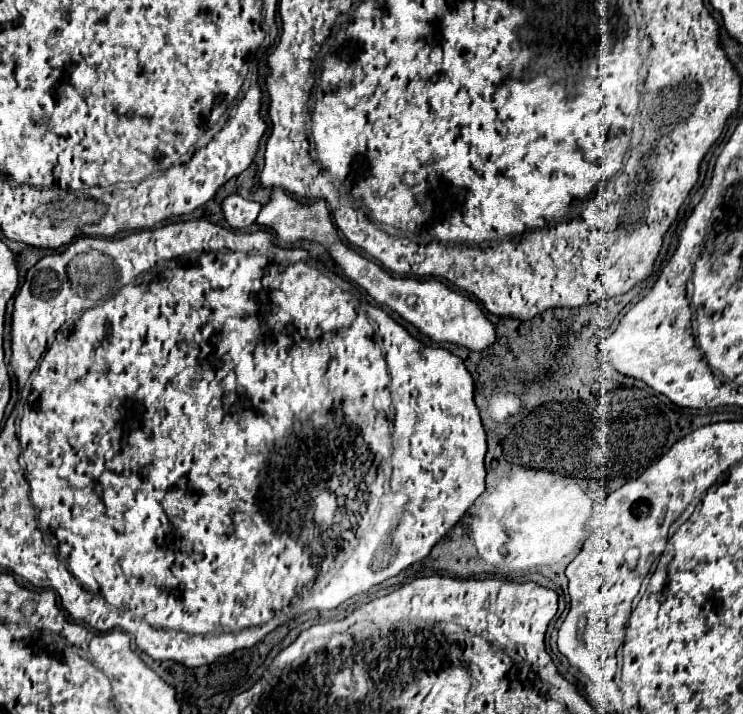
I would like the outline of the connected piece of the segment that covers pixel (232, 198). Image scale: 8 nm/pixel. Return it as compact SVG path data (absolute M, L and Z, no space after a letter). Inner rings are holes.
M230 194L230 196L224 200L224 204L222 204L226 222L228 222L232 228L236 228L236 230L248 228L248 226L256 220L260 208L262 208L262 206L260 206L258 202L246 200L246 198L238 196L238 194Z

